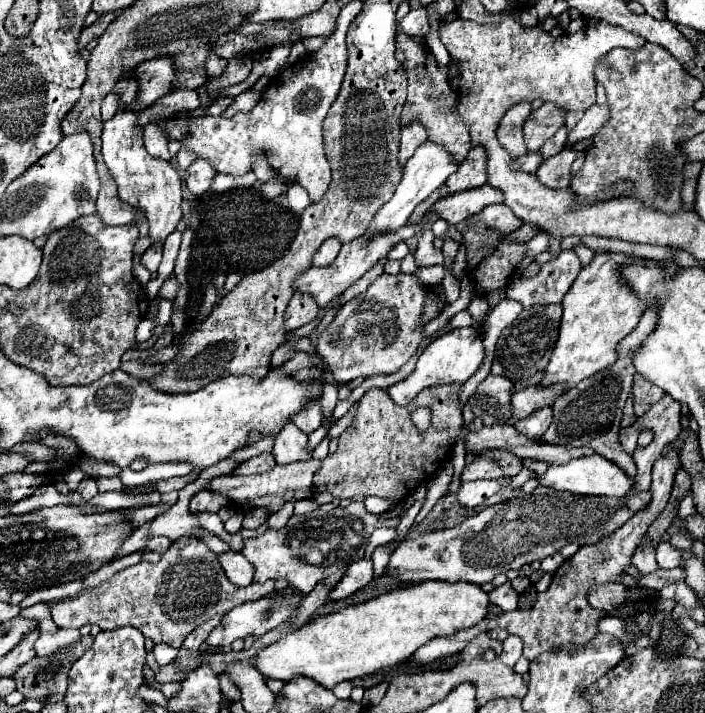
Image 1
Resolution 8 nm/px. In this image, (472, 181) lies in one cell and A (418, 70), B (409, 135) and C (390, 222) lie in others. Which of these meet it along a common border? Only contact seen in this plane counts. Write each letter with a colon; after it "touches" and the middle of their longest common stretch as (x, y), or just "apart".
A: touches (466, 154)
B: apart
C: touches (450, 175)

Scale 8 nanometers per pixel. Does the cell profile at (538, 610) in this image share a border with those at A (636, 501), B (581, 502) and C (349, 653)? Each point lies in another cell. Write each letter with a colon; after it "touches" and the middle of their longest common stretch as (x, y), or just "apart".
A: touches (647, 503)
B: touches (609, 533)
C: touches (446, 636)

